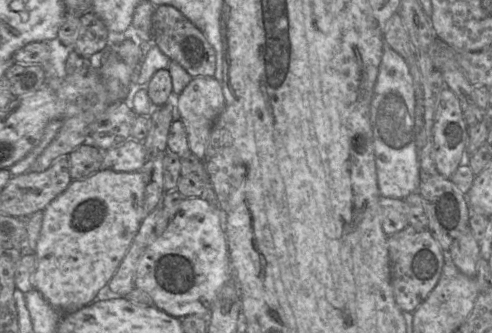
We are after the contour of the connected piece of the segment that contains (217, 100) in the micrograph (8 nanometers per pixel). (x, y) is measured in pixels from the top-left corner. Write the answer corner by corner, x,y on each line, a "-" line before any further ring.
214,76
195,77
174,101
176,116
187,132
190,151
204,163
211,130
225,108
222,84

